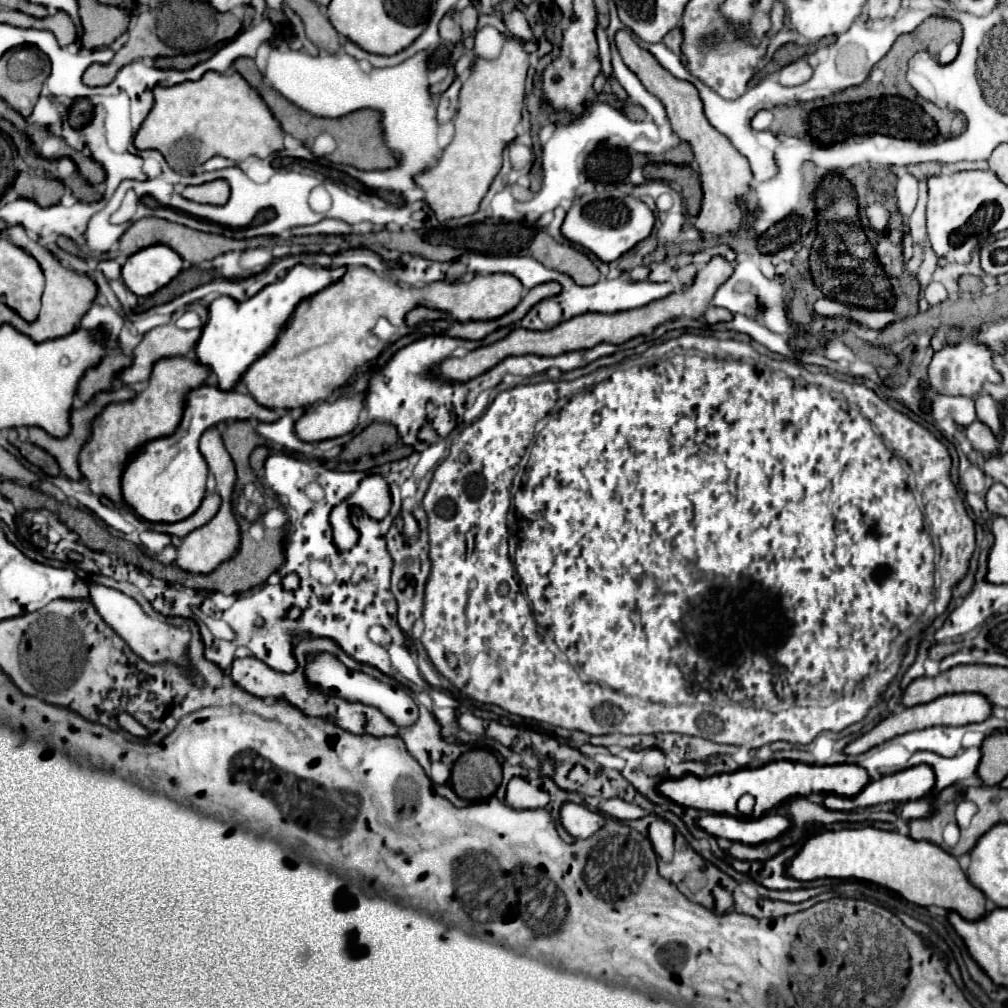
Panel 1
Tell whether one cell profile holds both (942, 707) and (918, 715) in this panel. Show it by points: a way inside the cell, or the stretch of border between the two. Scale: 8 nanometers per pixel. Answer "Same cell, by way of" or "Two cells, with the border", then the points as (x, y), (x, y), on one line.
Same cell, by way of (930, 712)

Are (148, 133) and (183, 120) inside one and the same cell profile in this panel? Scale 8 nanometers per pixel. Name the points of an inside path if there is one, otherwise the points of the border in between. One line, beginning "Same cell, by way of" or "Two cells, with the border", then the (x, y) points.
Same cell, by way of (166, 129)

